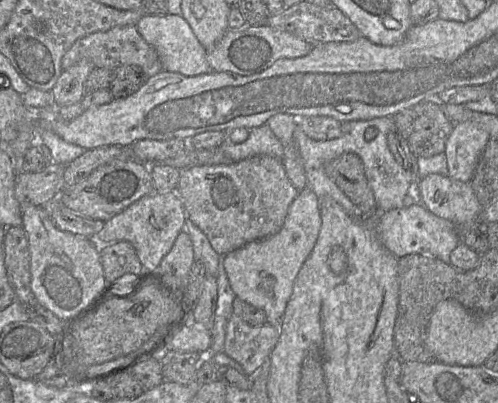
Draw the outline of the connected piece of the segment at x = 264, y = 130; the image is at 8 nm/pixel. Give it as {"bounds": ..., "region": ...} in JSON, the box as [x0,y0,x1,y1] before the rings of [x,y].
{"bounds":[218,124,283,162],"region":[[[267,124],[249,130],[246,141],[240,144],[226,141],[218,148],[233,162],[239,162],[256,155],[282,158],[283,146]]]}

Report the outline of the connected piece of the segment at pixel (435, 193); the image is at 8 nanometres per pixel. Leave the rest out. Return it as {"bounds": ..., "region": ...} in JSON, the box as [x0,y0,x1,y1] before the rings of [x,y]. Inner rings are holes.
{"bounds":[418,174,481,226],"region":[[[429,174],[419,180],[418,188],[420,203],[456,226],[481,218],[481,205],[470,182]]]}

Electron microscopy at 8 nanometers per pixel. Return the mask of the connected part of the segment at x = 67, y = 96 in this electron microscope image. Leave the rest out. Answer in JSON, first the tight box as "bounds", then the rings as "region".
{"bounds":[52,60,95,107],"region":[[[82,60],[63,70],[52,89],[53,103],[56,107],[80,103],[85,96],[85,83],[95,69],[95,65]]]}

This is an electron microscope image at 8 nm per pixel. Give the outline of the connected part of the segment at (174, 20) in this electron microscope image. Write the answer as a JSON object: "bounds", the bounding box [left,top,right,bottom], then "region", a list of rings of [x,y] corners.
{"bounds":[136,15,212,76],"region":[[[144,15],[136,24],[139,34],[157,51],[164,71],[197,76],[212,71],[207,51],[195,36],[189,23],[181,15]]]}

